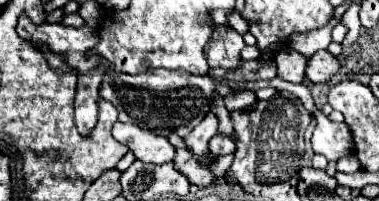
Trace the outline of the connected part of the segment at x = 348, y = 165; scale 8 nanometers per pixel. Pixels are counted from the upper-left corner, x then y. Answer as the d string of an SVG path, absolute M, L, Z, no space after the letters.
M348 154L336 162L336 170L338 172L356 172L360 170L360 162L356 162L355 154Z

